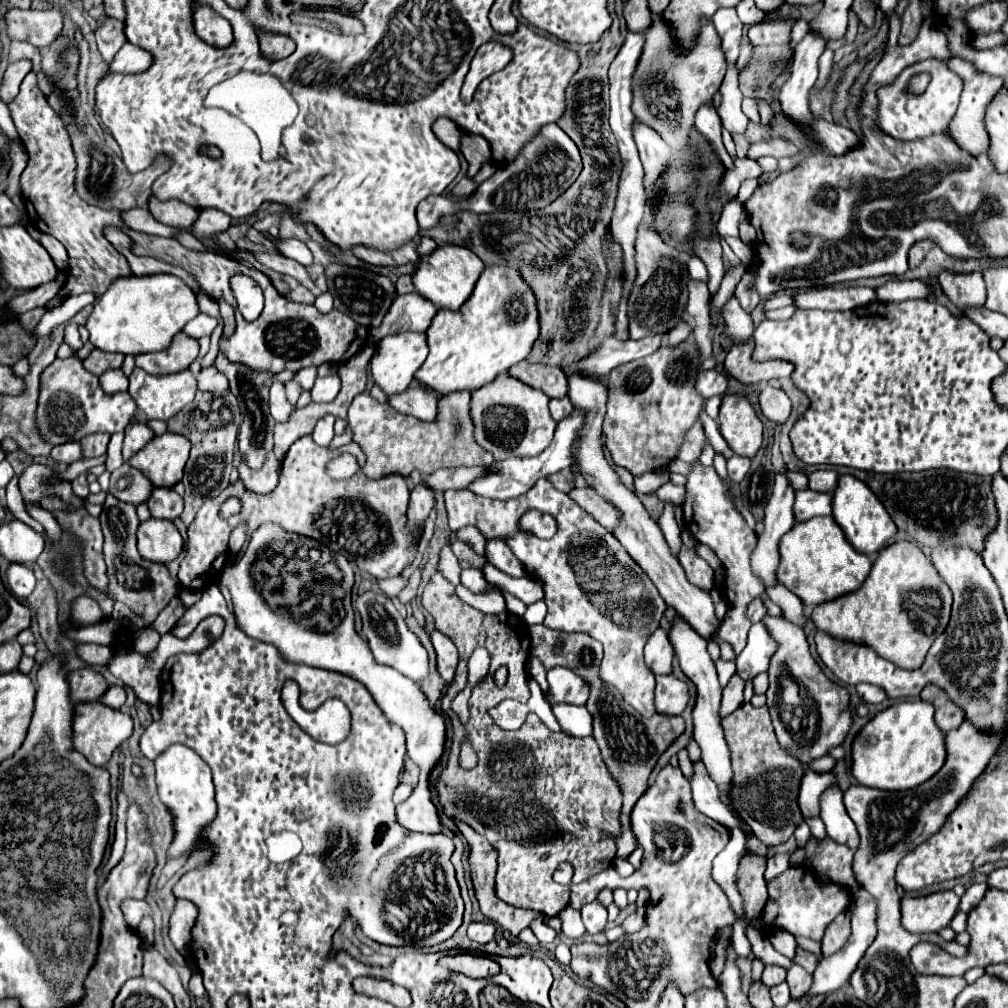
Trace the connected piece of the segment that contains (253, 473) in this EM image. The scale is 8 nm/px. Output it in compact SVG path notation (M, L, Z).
M271 451L267 453L267 459L261 469L251 469L247 465L247 457L241 455L239 477L247 489L253 489L257 493L267 493L267 491L273 491L273 487L277 485L279 469L281 469L281 463L275 459L275 455Z

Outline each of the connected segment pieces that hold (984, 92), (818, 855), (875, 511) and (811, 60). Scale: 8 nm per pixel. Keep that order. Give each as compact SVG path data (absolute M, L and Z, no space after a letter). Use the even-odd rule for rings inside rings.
M949 57L947 61L947 67L951 71L955 71L957 75L963 77L965 81L965 93L961 97L961 105L953 117L953 121L949 123L949 129L947 129L947 135L961 147L965 149L969 155L977 157L981 153L985 153L987 145L989 145L989 133L985 129L985 109L989 105L989 101L995 97L997 89L1001 89L1003 81L999 77L989 77L989 75L983 75L979 71L975 71L967 61L961 61L959 57Z
M813 835L805 843L805 867L819 875L827 875L833 883L845 885L851 893L859 889L859 883L855 881L851 863L853 863L853 851L847 847L835 843L833 839L825 837L823 843L819 843Z
M839 475L837 487L833 491L833 519L843 529L847 541L861 553L875 557L877 551L897 533L897 527L893 525L889 513L885 513L885 507L875 497L875 493L853 475Z
M807 33L795 47L795 63L789 81L781 91L781 109L799 123L811 121L809 89L819 77L819 57L825 49L821 35Z

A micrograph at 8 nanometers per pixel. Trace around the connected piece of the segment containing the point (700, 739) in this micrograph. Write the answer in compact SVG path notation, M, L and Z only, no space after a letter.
M675 613L675 619L671 623L669 629L669 641L675 649L675 655L679 659L679 665L683 669L683 673L693 681L693 685L697 687L697 701L695 701L695 709L693 709L693 723L695 723L695 741L701 747L701 759L709 771L709 775L715 779L715 783L719 785L721 791L721 799L723 803L731 809L729 805L729 785L731 785L731 759L729 759L729 749L723 737L723 729L721 729L721 717L719 717L719 703L721 703L721 687L717 681L717 671L715 671L715 663L707 653L707 641L693 629L687 625L687 621Z

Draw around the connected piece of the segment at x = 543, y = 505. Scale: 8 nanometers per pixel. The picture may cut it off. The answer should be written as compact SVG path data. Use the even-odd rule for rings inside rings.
M547 479L537 481L527 495L507 501L481 497L467 489L449 489L445 491L445 505L451 531L473 525L485 539L499 537L507 541L527 573L543 583L547 601L543 624L553 630L587 633L595 637L603 646L599 669L602 681L613 685L635 711L651 717L655 713L655 675L643 663L643 645L659 627L667 605L657 593L657 587L625 553L613 533L593 521L593 517L571 501L567 493L557 491ZM527 511L551 513L557 521L557 533L551 539L539 539L533 533L523 531L519 521Z

